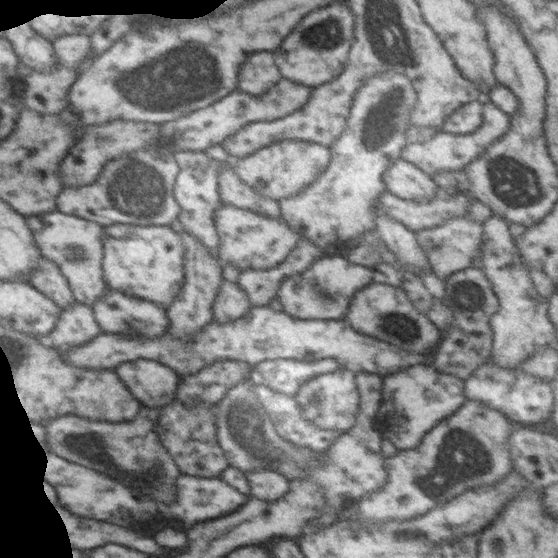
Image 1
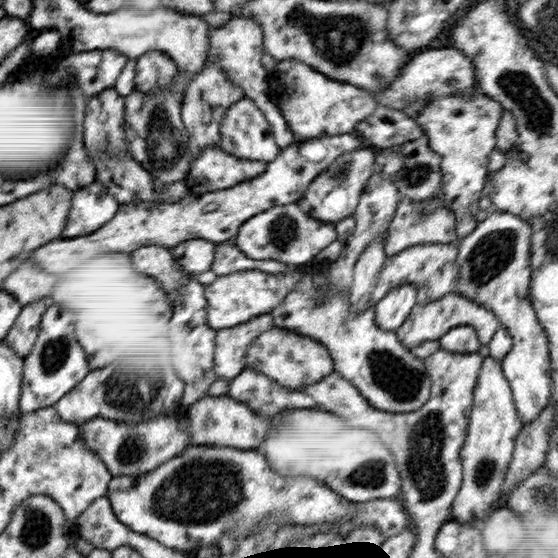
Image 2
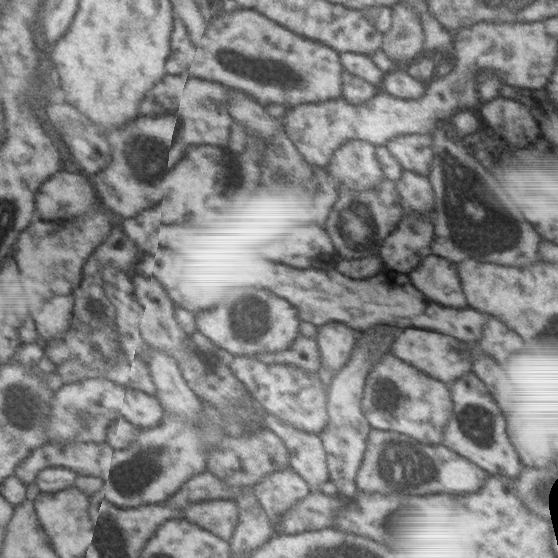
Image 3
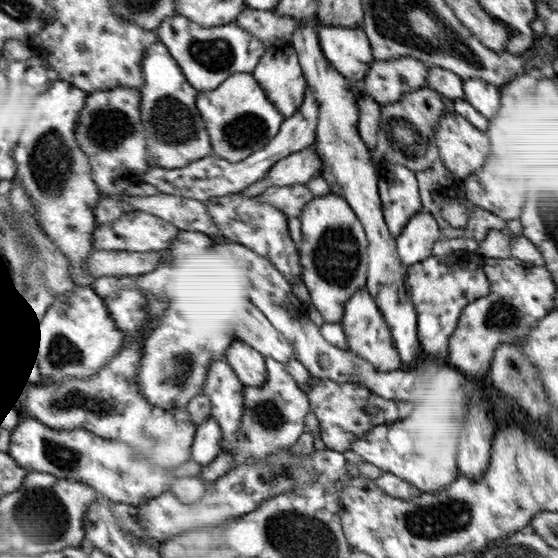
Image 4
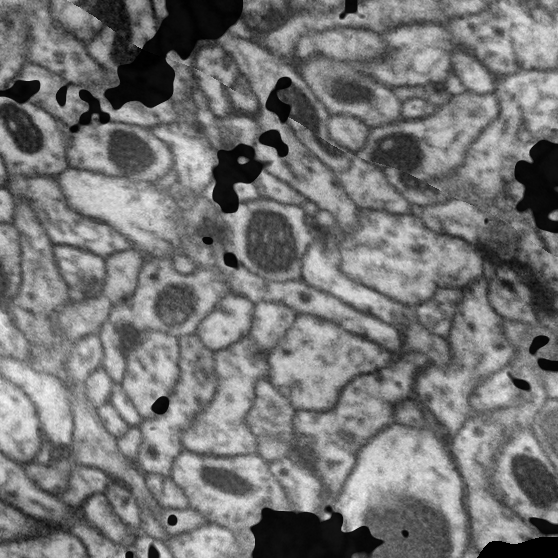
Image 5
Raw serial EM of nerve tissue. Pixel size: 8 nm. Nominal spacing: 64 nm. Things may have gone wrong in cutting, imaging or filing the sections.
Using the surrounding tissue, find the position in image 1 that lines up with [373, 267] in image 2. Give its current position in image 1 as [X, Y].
[395, 227]

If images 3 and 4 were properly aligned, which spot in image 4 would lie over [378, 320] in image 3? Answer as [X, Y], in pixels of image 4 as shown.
[318, 116]

